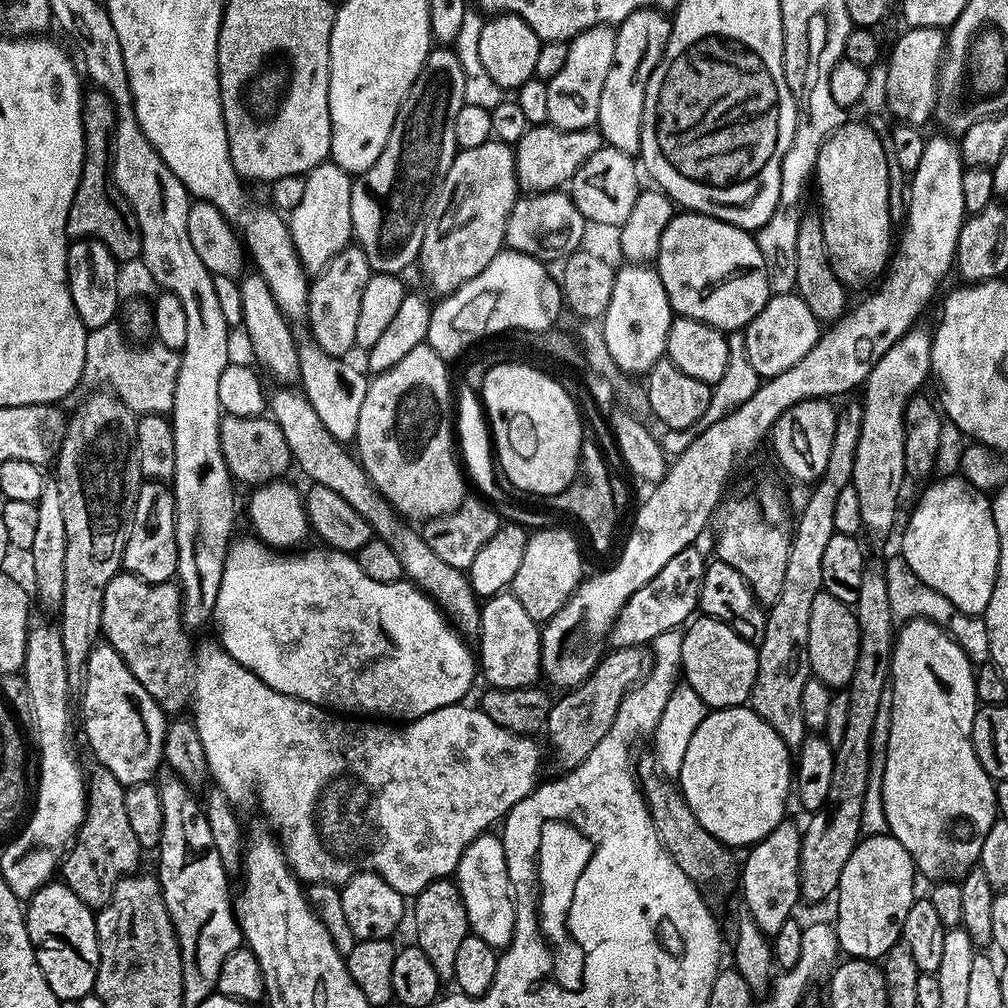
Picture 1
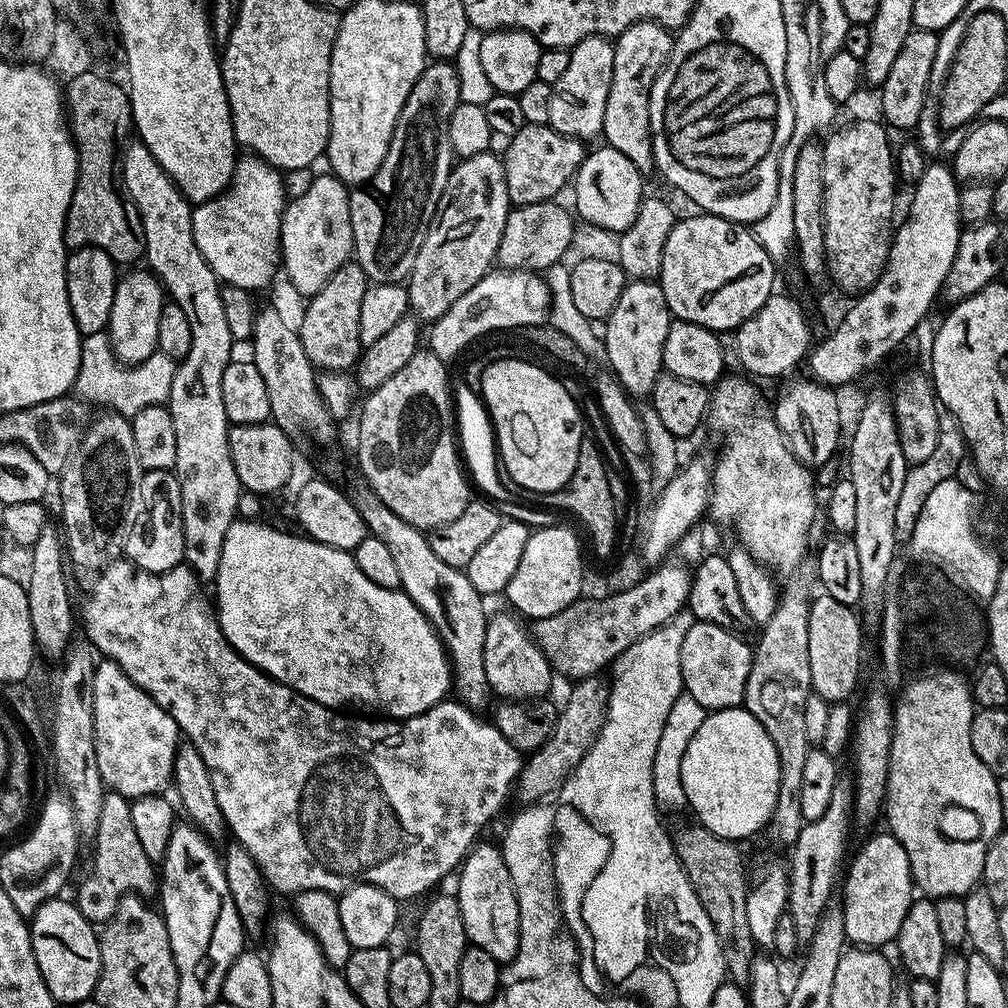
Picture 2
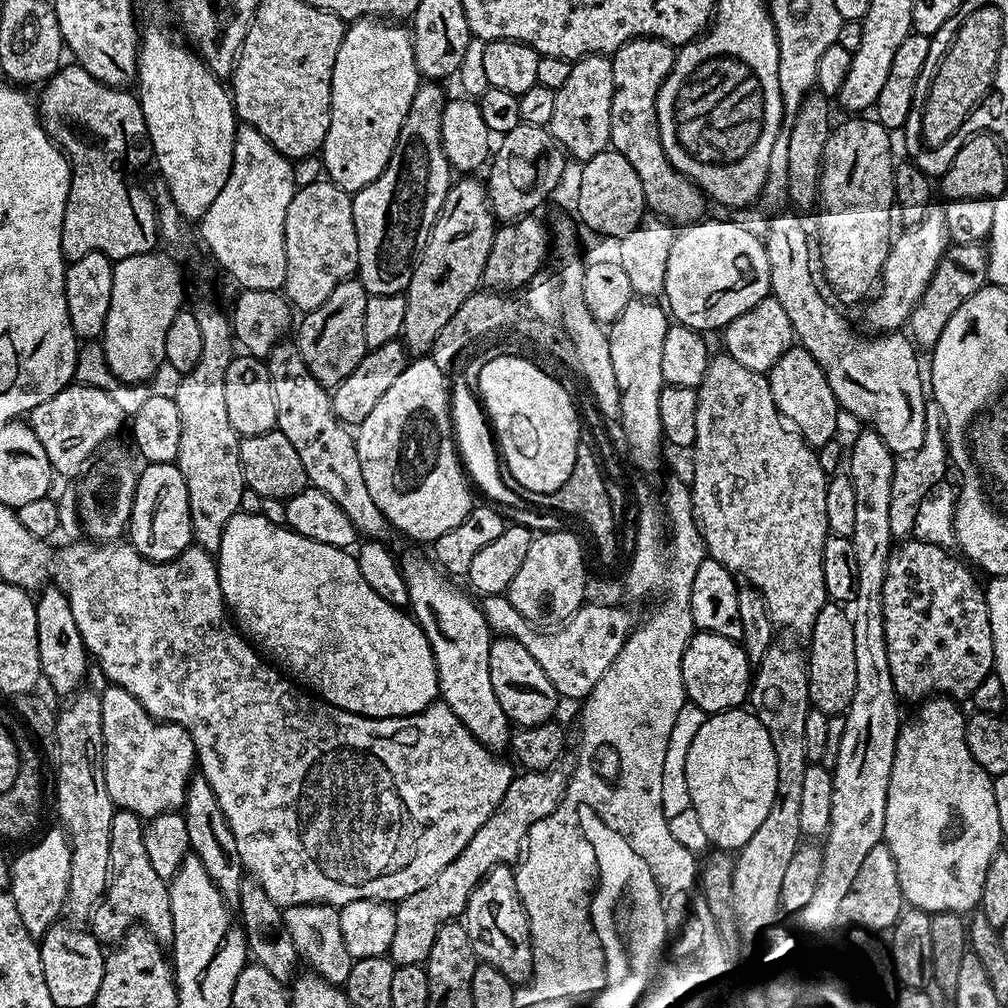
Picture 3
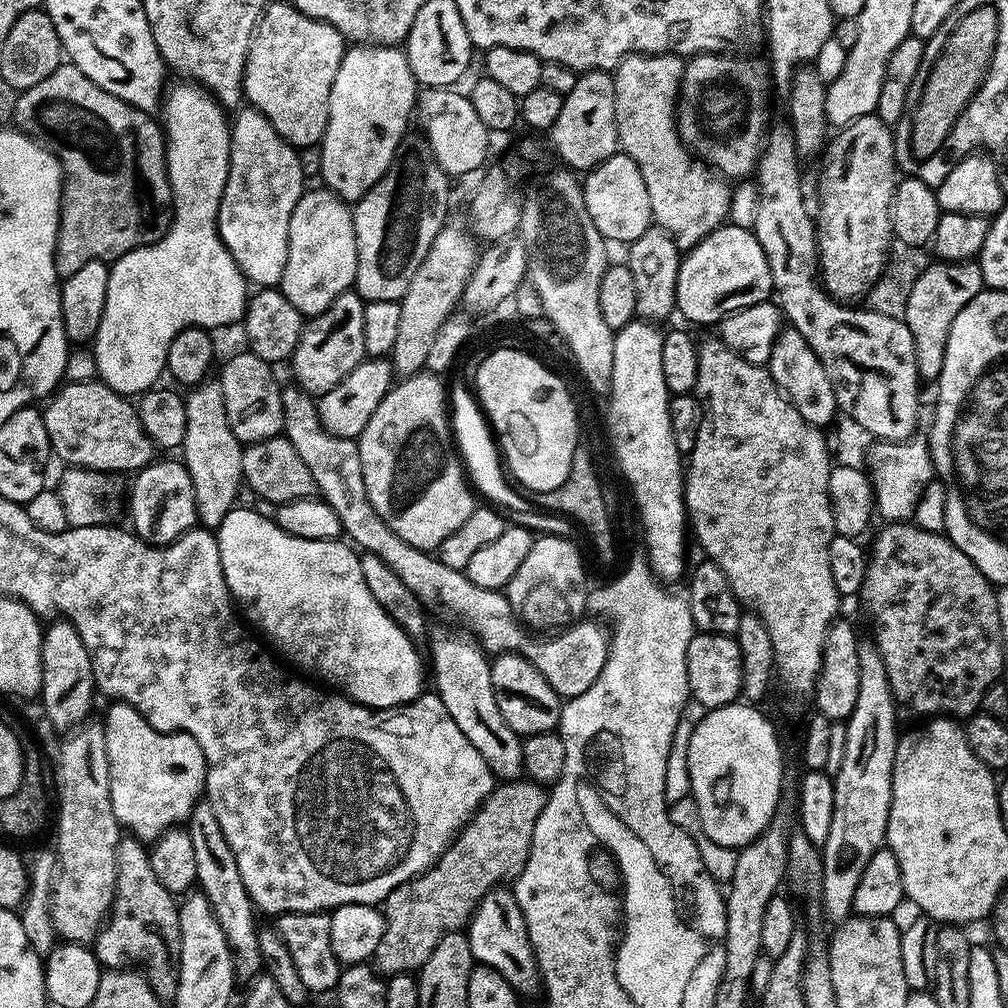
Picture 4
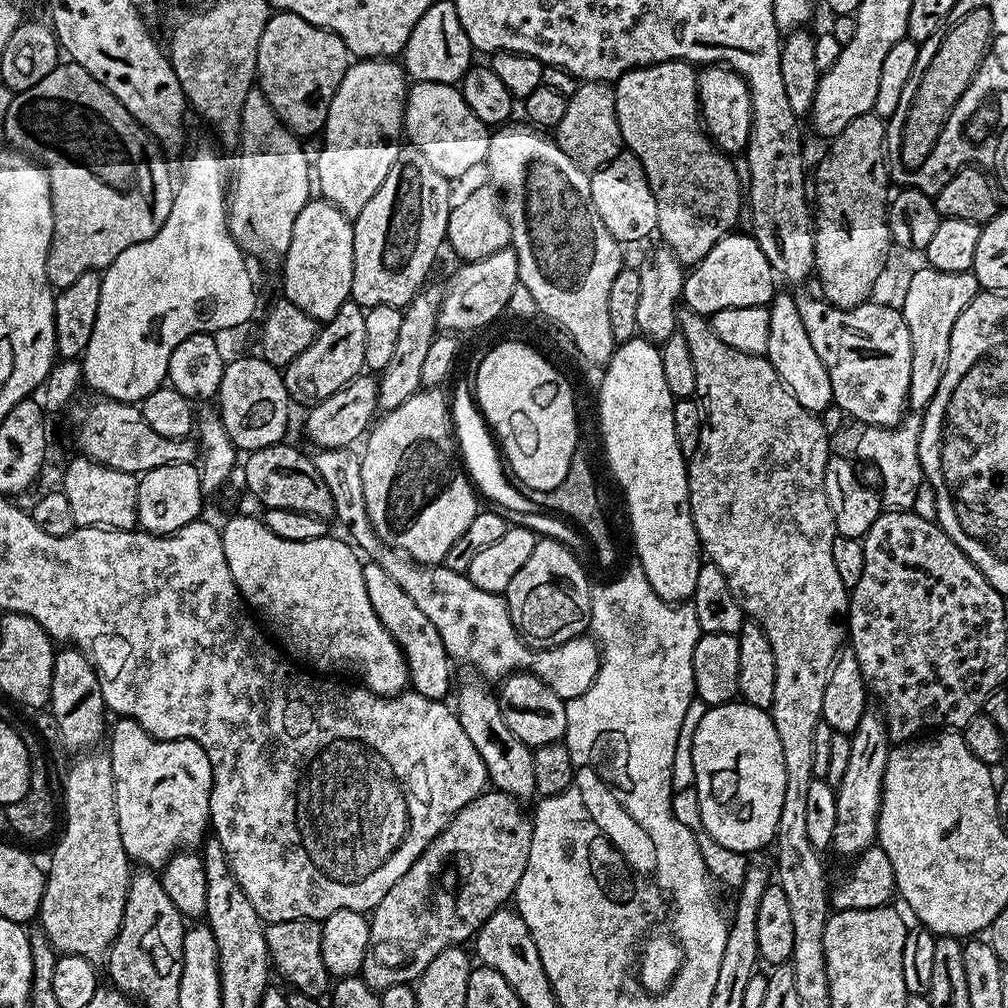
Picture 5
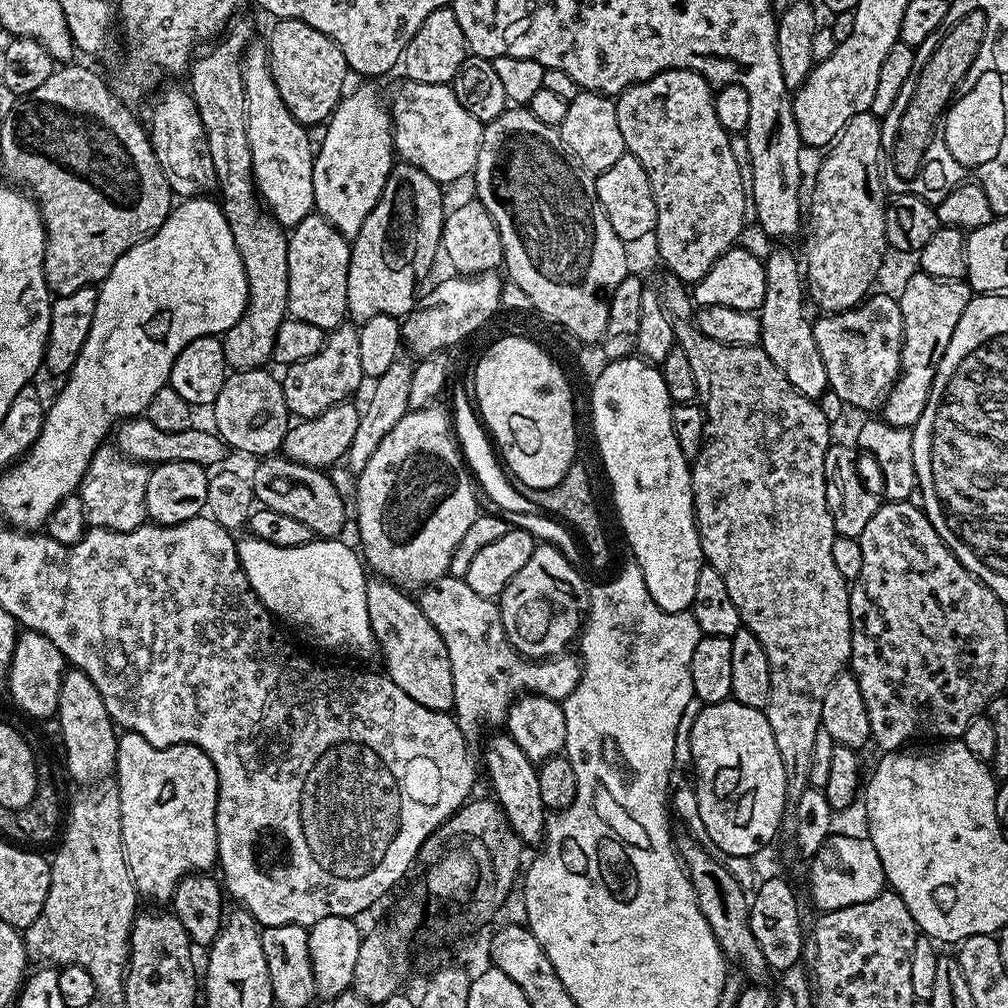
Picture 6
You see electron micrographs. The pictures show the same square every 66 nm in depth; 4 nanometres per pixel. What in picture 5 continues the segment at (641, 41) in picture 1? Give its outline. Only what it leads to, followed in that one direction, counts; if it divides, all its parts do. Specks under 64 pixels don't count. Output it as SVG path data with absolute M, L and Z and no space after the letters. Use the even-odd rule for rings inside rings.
M667 60L666 62L658 62L650 64L647 68L631 68L626 74L622 74L620 79L615 81L616 89L616 117L618 118L618 126L620 133L624 139L623 147L636 155L638 162L642 162L642 170L646 174L646 178L650 182L650 190L654 194L654 202L658 206L658 222L656 223L656 232L661 236L663 247L670 249L676 255L677 260L685 266L697 264L702 258L706 258L706 254L710 254L710 250L722 239L733 231L732 228L736 224L736 219L740 216L740 200L742 204L742 176L736 173L736 168L731 164L729 153L720 151L715 144L712 143L707 132L702 127L700 119L700 91L696 88L698 72L693 65L687 60Z

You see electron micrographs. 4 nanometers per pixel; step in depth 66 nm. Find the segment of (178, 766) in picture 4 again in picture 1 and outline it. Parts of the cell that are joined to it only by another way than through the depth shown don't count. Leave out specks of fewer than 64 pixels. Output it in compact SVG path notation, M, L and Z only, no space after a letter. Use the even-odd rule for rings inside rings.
M100 642L93 647L84 667L84 678L80 700L78 696L78 716L84 719L84 736L88 739L88 748L96 755L95 763L101 768L110 770L114 778L122 785L147 784L161 771L164 759L164 735L169 721L166 713L150 694L146 694L146 686L130 674L124 659L107 642Z

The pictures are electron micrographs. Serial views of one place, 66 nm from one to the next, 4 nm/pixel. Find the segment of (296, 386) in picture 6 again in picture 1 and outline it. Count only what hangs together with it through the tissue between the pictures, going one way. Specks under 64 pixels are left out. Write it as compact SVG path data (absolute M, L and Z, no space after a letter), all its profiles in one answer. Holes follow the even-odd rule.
M349 246L344 248L333 258L330 263L315 273L308 289L308 314L306 325L312 331L311 343L317 344L326 354L331 356L347 357L348 351L356 348L356 335L358 334L358 310L362 306L362 290L366 290L366 282L370 282L373 270L366 254L359 246Z

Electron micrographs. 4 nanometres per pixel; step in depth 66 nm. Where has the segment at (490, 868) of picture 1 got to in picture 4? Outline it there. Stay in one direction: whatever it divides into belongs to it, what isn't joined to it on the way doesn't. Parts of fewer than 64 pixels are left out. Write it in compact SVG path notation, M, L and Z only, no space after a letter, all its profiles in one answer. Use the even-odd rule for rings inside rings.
M508 886L491 888L472 914L468 922L466 935L470 942L473 961L485 968L492 968L517 993L532 992L541 987L540 969L536 963L536 952L528 937L528 923L524 921L522 910L516 901L515 891Z

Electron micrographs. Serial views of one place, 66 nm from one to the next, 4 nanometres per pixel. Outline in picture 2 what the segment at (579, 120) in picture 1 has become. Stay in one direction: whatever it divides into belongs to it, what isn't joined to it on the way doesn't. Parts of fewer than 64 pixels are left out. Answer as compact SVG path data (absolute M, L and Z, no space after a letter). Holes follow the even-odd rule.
M591 36L570 50L570 63L550 94L548 125L564 136L585 142L599 137L604 130L606 98L610 98L610 82L614 78L614 44L607 36Z

